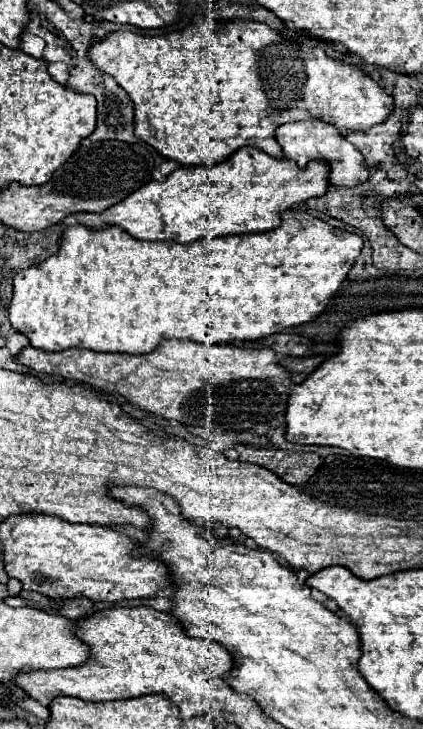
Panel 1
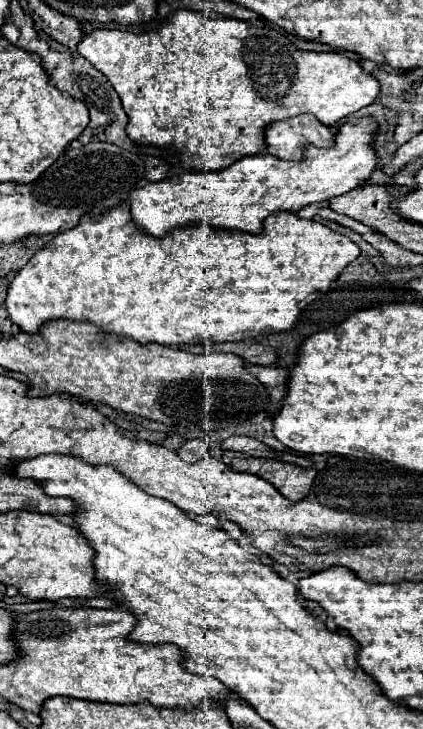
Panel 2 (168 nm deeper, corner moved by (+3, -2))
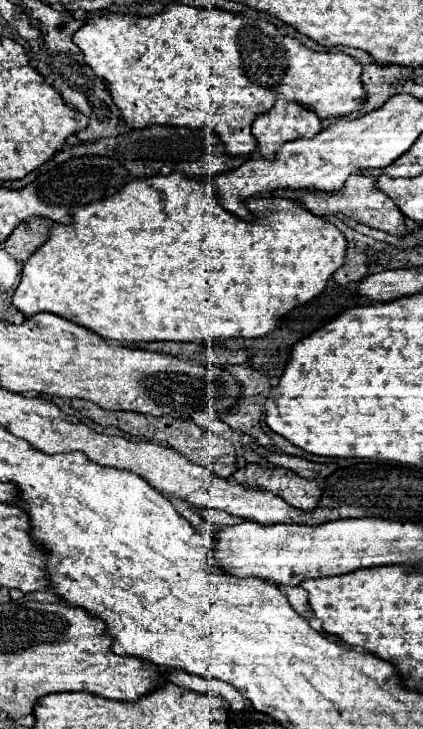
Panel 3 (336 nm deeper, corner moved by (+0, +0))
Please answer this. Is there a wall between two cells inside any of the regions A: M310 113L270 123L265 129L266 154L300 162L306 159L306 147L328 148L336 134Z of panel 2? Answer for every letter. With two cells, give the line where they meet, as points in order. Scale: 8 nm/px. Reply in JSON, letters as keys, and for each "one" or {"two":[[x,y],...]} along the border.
{"A":"one"}

